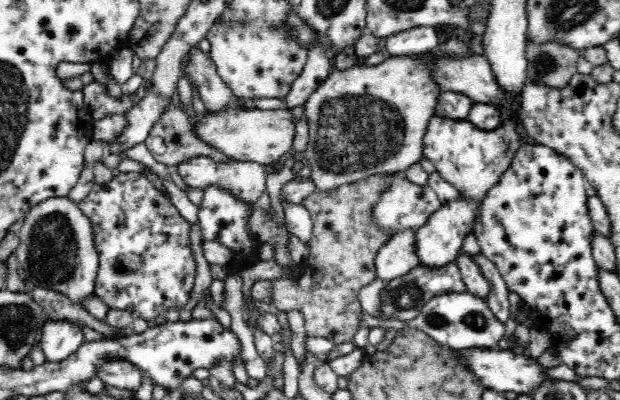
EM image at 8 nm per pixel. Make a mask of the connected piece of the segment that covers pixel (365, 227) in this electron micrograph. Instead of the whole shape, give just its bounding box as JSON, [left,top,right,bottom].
[271,174,390,344]

